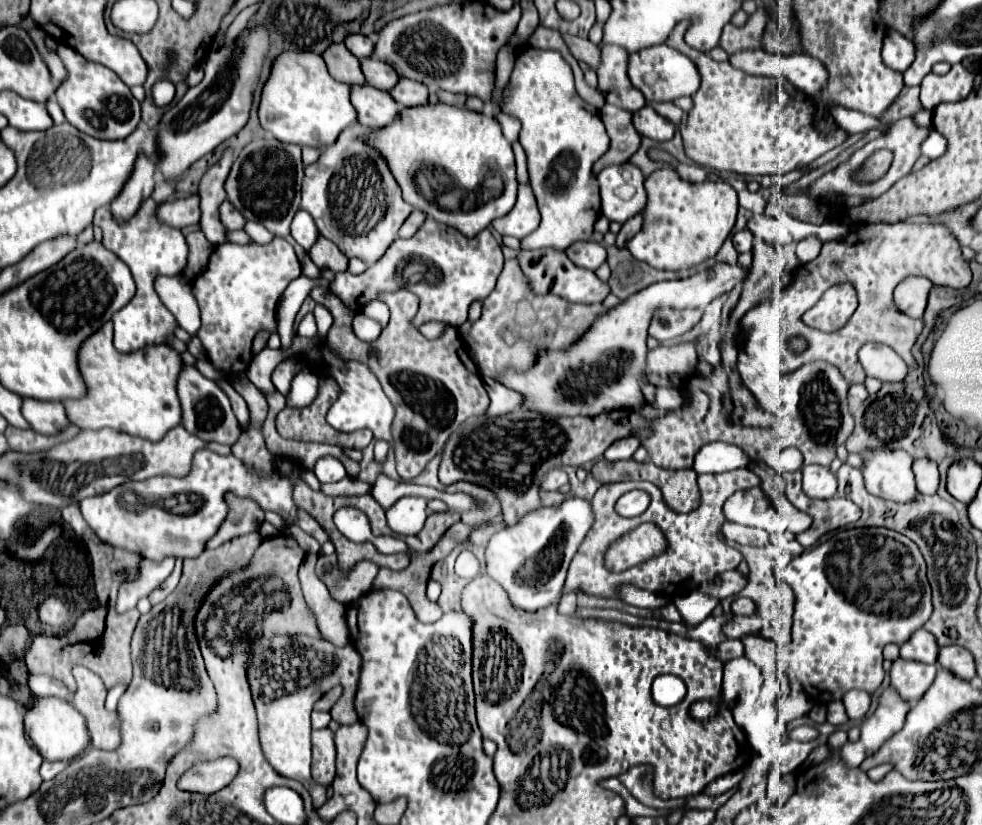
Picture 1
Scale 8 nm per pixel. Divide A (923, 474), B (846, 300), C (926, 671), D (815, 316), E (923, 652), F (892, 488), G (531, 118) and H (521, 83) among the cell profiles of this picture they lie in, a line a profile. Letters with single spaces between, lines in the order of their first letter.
A
B D
C
E
F
G H

